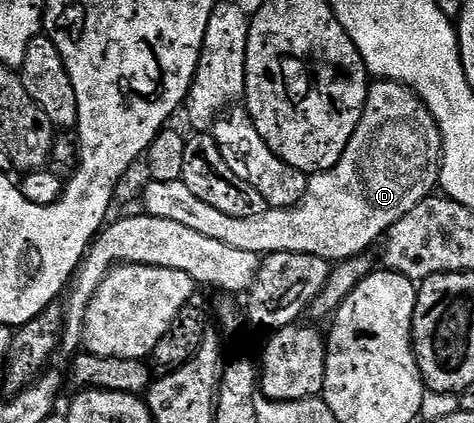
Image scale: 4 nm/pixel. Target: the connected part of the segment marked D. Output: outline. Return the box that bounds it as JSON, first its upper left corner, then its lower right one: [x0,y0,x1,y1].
[143,79,444,263]

